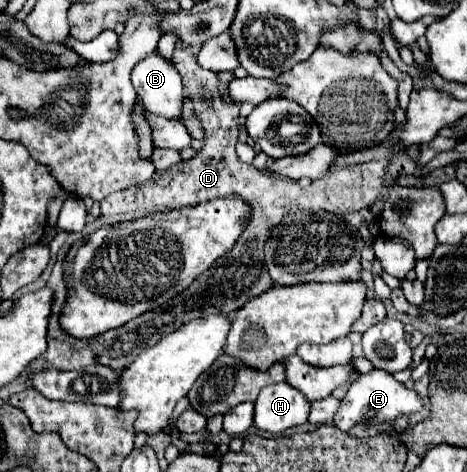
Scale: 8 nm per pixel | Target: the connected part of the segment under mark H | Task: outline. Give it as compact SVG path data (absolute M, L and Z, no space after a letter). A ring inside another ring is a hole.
M289 383L269 385L255 401L255 427L269 433L281 433L289 427L303 425L309 417L311 403Z

